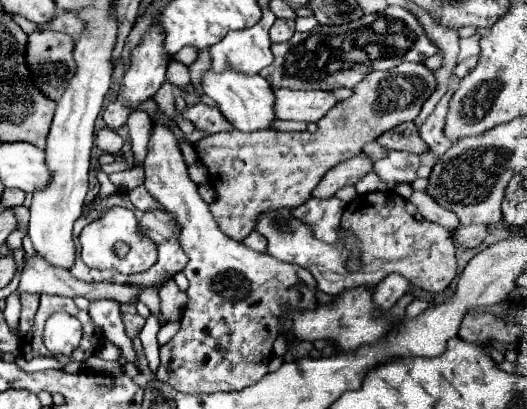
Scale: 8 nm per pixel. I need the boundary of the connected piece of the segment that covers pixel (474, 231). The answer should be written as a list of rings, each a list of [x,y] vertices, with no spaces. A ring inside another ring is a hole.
[[[470,224],[470,226],[460,226],[454,232],[452,240],[454,240],[454,246],[464,248],[464,250],[470,250],[470,248],[478,248],[484,242],[486,234],[488,234],[488,230],[484,230],[482,226]]]

